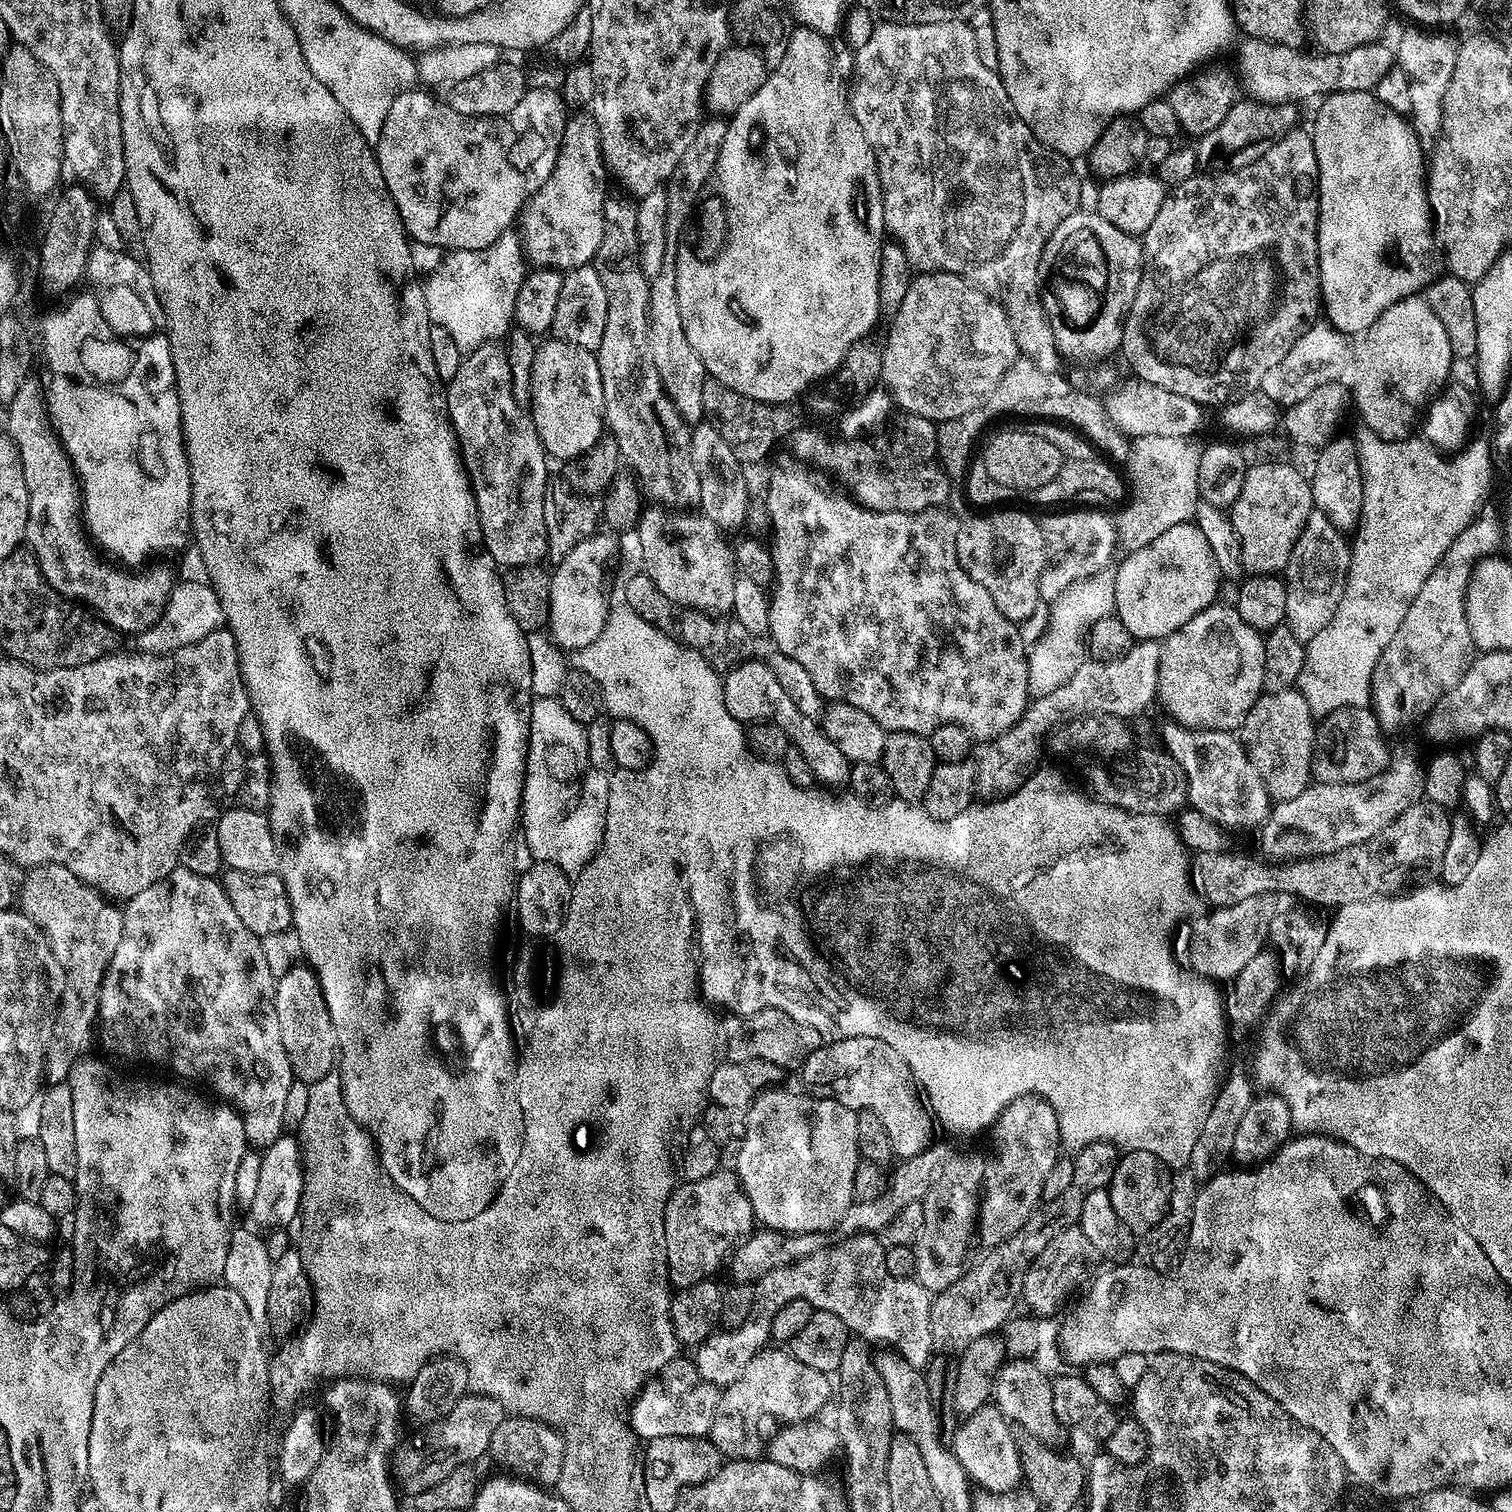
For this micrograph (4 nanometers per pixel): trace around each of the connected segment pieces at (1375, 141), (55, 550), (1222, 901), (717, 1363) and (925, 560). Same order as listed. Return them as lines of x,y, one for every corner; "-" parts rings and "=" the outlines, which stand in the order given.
1329,92
1323,97
1320,109
1316,112
1316,121
1310,125
1314,154
1318,154
1318,174
1320,175
1320,217
1318,218
1318,258
1320,259
1320,298
1322,312
1327,323
1336,331
1345,334
1352,332
1367,333
1379,316
1399,300
1419,293
1433,279
1432,260
1428,255
1434,252
1434,225
1432,213
1428,206
1428,189
1426,187
1426,152
1421,148
1416,132
1407,119
1398,118
1396,113
1372,92
=
29,378
18,386
18,394
14,394
12,400
7,401
8,428
6,434
18,446
18,454
22,458
22,474
26,474
26,490
28,491
28,517
26,518
26,530
24,538
27,547
32,547
31,555
40,567
40,572
46,578
46,582
69,602
81,600
85,609
91,610
104,624
116,629
117,633
132,632
139,634
145,632
162,614
162,610
168,601
168,595
172,593
173,577
148,576
145,580
131,580
120,572
111,572
104,564
99,564
88,550
85,533
82,529
82,501
80,499
80,486
78,477
72,470
69,455
56,437
56,431
52,428
52,422
48,419
46,396
42,391
42,384
=
1417,802
1398,814
1390,826
1374,834
1374,838
1329,856
1273,866
1271,863
1248,864
1246,857
1235,856
1227,850
1197,852
1190,860
1192,891
1212,908
1229,908
1251,896
1276,894
1272,892
1285,892
1288,896
1301,896
1304,900
1321,900
1331,906
1394,896
1431,881
1439,873
1451,825
1445,809
1437,804
=
861,1234
855,1238
849,1239
847,1242
840,1242
844,1244
836,1244
833,1248
828,1246
821,1247
819,1252
815,1252
809,1260
799,1260
797,1264
791,1264
786,1266
782,1270
770,1270
770,1274
763,1276
761,1280
755,1281
755,1288
753,1290
753,1305
750,1306
749,1317
737,1328
729,1328
727,1330
717,1330
712,1335
705,1338
701,1344
695,1345
694,1352
694,1365
697,1370
697,1374
701,1379
717,1386
727,1386
733,1384
735,1380
740,1377
742,1370
746,1370
746,1362
750,1362
750,1358
754,1358
759,1352
764,1351
769,1347
772,1340
772,1323
774,1322
774,1314
778,1314
778,1310
782,1310
782,1306
786,1306
786,1302
794,1302
795,1300
805,1300
812,1304
813,1309
821,1312
829,1312
830,1314
838,1314
838,1318
842,1318
842,1322
846,1322
849,1333
855,1334
861,1340
867,1340
869,1342
875,1342
884,1344
880,1346
887,1346
897,1356
907,1362
911,1368
923,1369
927,1365
928,1361
932,1359
934,1355
934,1345
932,1343
932,1302
934,1299
933,1293
927,1292
921,1284
914,1278
907,1280
906,1278
894,1278
894,1274
890,1274
890,1270
886,1270
886,1250
880,1245
879,1239
872,1234
=
793,459
778,465
769,474
768,493
763,493
762,496
772,519
770,547
775,577
768,602
767,635
772,636
773,642
776,643
775,651
794,658
794,662
799,662
806,669
806,674
814,678
814,686
818,686
825,701
858,706
858,710
866,710
866,714
870,714
870,718
878,721
888,732
927,734
933,732
939,724
957,724
971,734
973,741
987,742
995,740
997,736
1014,727
1030,703
1028,652
1019,637
1017,625
1010,618
1006,618
1006,614
1002,614
998,606
994,606
990,590
978,586
978,582
974,582
974,578
970,578
970,574
962,570
956,549
960,520
944,512
948,510
874,512
871,508
865,508
851,495
843,496
840,492
831,492
820,481
819,471
811,472
807,463

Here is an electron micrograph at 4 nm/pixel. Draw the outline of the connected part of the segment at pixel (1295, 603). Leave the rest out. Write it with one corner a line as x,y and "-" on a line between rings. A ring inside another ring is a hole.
1314,510
1310,513
1298,542
1294,542
1290,562
1284,567
1282,573
1282,579
1286,586
1286,614
1284,618
1288,628
1294,630
1294,634
1300,640
1306,642
1310,638
1314,638
1314,634
1320,633
1329,624
1330,618
1334,618
1334,610
1338,610
1338,602
1342,602
1342,590
1346,586
1351,557
1349,537
1333,524
1330,517
1323,511

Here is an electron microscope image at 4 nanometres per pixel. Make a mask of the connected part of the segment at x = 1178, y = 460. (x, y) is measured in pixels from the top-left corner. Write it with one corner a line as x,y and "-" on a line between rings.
1157,435
1132,440
1132,449
1126,461
1126,467
1128,467
1126,480
1130,485
1130,499
1123,505
1125,508
1121,510
1120,517
1117,515
1114,520
1119,543
1123,547
1125,544
1125,549
1131,550
1146,546
1150,542
1154,542
1154,538
1158,538
1160,534
1166,534
1172,526
1187,524
1195,517
1196,505
1201,503
1198,490
1200,452
1190,443
1192,442
1182,437
1158,437

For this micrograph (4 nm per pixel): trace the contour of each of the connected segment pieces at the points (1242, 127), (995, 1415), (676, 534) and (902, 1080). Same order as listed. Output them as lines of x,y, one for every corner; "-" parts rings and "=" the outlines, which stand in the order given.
1260,98
1237,99
1236,105
1226,114
1222,126
1214,126
1205,136
1199,137
1195,150
1200,155
1201,165
1213,164
1216,170
1241,168
1266,154
1274,142
1292,131
1301,123
1300,112
1292,102
1265,102
=
985,1406
965,1417
950,1438
952,1453
962,1462
969,1481
977,1489
995,1494
1012,1494
1021,1487
1024,1470
1012,1437
1013,1425
994,1406
=
664,506
648,507
645,507
638,517
640,556
644,559
642,570
654,582
654,586
658,586
658,590
662,590
662,594
666,594
670,602
680,604
683,608
693,608
709,614
731,613
738,569
733,545
724,541
725,533
699,511
669,510
=
859,1036
858,1038
821,1043
820,1048
814,1050
814,1054
807,1056
803,1064
799,1065
799,1072
806,1083
816,1087
813,1089
823,1090
832,1099
842,1102
842,1106
875,1114
882,1121
882,1127
886,1129
886,1135
890,1138
893,1157
900,1160
912,1158
914,1154
924,1152
933,1143
934,1117
926,1107
908,1067
902,1062
902,1058
898,1058
898,1050
886,1046
886,1042
882,1042
878,1038

